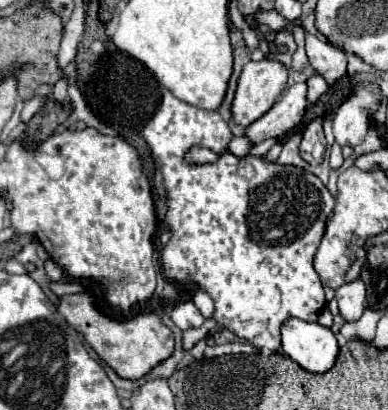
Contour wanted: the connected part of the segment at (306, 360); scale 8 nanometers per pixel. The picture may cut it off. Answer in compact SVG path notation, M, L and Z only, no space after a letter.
M302 319L284 321L282 349L310 373L326 373L338 357L338 341L332 329Z

